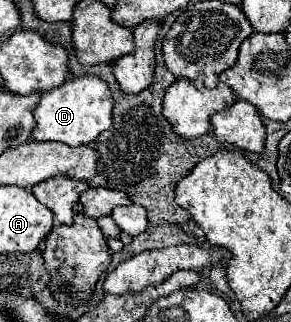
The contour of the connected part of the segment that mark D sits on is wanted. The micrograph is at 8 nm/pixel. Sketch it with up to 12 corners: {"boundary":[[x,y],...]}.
{"boundary":[[100,77],[40,93],[32,141],[90,145],[112,125]]}

